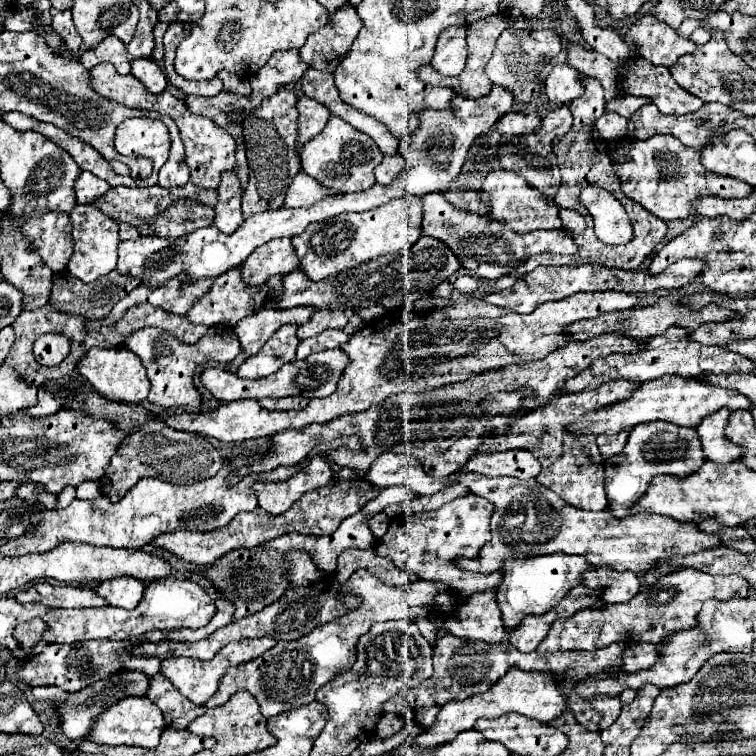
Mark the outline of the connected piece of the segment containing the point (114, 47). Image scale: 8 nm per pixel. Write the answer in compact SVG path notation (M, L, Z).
M112 35L106 37L104 41L100 41L94 49L88 49L80 57L80 61L86 69L92 69L94 65L104 63L104 61L110 61L120 75L130 73L130 61L126 57L126 45L120 39L112 37Z

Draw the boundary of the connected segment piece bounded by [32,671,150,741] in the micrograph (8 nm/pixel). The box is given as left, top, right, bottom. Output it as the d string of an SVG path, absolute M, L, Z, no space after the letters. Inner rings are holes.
M118 671L112 673L108 679L100 679L76 693L66 693L58 687L50 687L50 685L42 685L42 687L34 687L32 693L36 699L42 699L50 705L54 705L54 711L60 717L60 731L66 739L70 741L82 741L88 739L90 731L92 731L92 723L96 721L96 717L100 713L104 713L104 709L112 707L114 703L122 701L124 697L146 697L150 689L150 677L142 671Z

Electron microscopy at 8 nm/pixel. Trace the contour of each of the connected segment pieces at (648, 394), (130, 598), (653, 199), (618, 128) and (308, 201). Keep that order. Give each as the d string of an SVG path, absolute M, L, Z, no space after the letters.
M672 375L672 377L660 377L656 381L642 383L640 389L632 393L628 401L622 401L620 405L612 405L612 409L600 409L596 413L588 413L580 417L580 421L572 423L568 429L572 429L572 433L578 433L578 435L584 435L584 433L616 435L622 429L632 429L648 421L668 421L682 427L696 427L700 425L700 419L704 419L710 413L716 413L722 407L730 411L740 411L740 409L752 409L752 403L748 401L748 397L732 389L708 385L702 379L686 379L680 375Z
M120 577L120 579L102 581L98 587L94 587L94 591L96 591L96 595L106 599L114 607L134 609L140 603L144 583L134 577Z
M656 135L646 141L626 139L620 153L626 153L630 157L628 163L616 165L616 175L622 181L622 191L626 193L626 197L638 201L644 209L648 209L652 215L664 221L686 219L694 213L694 203L700 197L748 197L754 191L754 187L744 181L714 175L708 169L704 169L704 165L700 163L702 153L682 145L672 135Z
M604 111L598 119L596 119L596 129L602 133L604 139L622 139L628 133L628 119L620 117L618 113L612 111Z
M300 171L292 179L292 183L286 191L284 207L308 207L308 205L314 205L316 201L320 201L328 195L334 195L334 191L324 189L314 177L308 177L304 171Z

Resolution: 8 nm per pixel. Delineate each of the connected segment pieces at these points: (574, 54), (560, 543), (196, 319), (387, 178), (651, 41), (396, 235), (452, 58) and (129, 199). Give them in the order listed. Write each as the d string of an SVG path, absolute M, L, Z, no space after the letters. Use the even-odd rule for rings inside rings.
M568 42L568 65L578 69L584 75L590 75L600 81L600 85L606 91L606 103L616 97L616 79L618 79L618 63L610 61L608 57L600 55L594 49L584 49L580 45L572 45Z
M382 453L368 469L364 479L380 487L406 485L418 495L430 495L440 491L442 487L462 483L474 495L492 501L494 503L492 541L482 547L480 557L476 561L460 561L462 569L478 573L492 573L500 569L504 561L514 557L534 557L562 551L562 553L586 555L588 563L594 567L612 567L616 571L632 571L642 575L646 571L652 571L658 563L662 563L670 555L688 555L702 549L716 549L722 545L716 535L698 529L698 525L682 523L672 517L656 513L638 513L632 517L616 519L606 509L596 513L576 509L564 503L554 491L542 487L536 479L518 481L512 477L488 477L464 471L456 471L444 479L434 479L422 471L420 463L412 459L412 455Z
M230 269L228 273L214 279L210 291L192 305L192 309L186 313L186 319L190 323L206 325L206 327L212 327L212 325L228 325L228 327L232 327L242 317L254 313L254 307L260 309L264 305L264 301L266 301L266 285L262 285L260 289L248 289L248 285L242 283L240 269Z
M394 153L394 155L388 155L382 159L382 163L376 167L376 181L378 185L390 185L396 175L404 169L406 165L406 159L402 157L402 153Z
M654 13L642 15L624 35L624 41L634 43L634 57L642 57L654 65L672 67L678 57L696 51L696 43L682 39L668 23L658 21Z
M410 195L410 197L398 197L392 199L372 211L364 211L364 213L342 213L340 217L330 217L328 221L320 221L314 225L308 225L308 229L296 237L292 237L292 245L296 249L296 255L300 259L302 271L308 273L308 277L312 277L312 281L320 281L326 279L330 275L336 275L340 271L358 267L364 261L376 259L380 255L388 255L388 253L396 253L402 249L408 249L412 243L418 241L418 237L422 235L422 197Z
M448 27L440 33L432 65L444 75L458 75L466 63L466 29Z
M186 183L184 187L160 187L160 185L152 185L152 187L110 187L108 193L104 193L102 197L98 197L98 201L94 199L92 205L98 207L100 211L104 211L108 217L112 219L118 219L118 221L124 221L124 223L132 223L134 227L140 229L142 235L152 235L152 231L144 225L150 217L154 217L156 213L160 213L162 209L166 209L172 201L180 199L180 197L196 197L200 203L204 205L216 205L218 197L216 197L216 189L200 189L192 183Z

